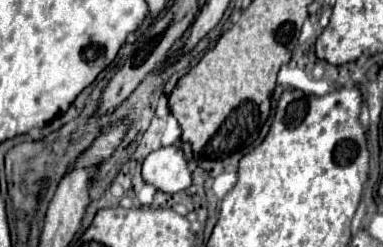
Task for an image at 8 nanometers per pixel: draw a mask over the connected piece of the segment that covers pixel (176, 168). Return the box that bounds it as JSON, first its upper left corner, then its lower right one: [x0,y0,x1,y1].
[142,147,192,193]

